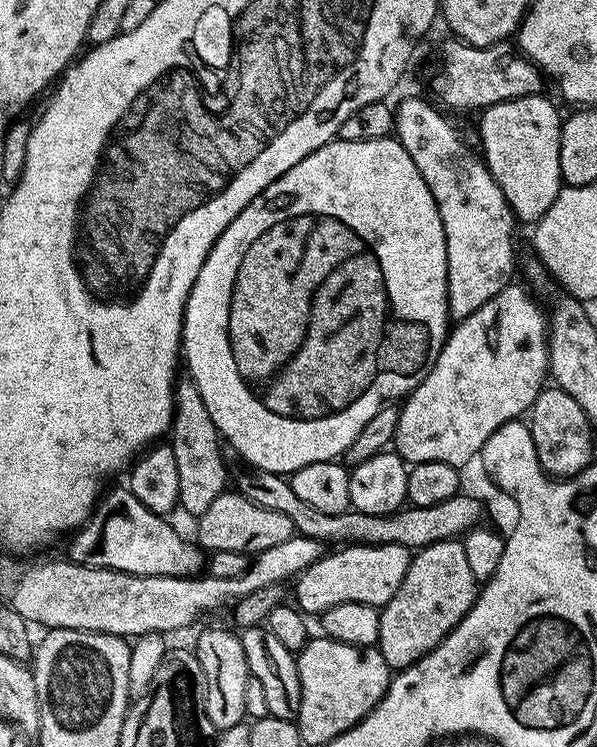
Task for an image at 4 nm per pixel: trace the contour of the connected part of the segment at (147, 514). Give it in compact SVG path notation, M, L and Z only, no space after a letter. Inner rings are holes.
M120 486L113 492L105 491L101 495L93 513L75 529L71 537L67 555L76 564L85 564L91 568L109 568L135 576L194 576L205 567L206 556L191 539L183 540L174 529L168 525L165 517L154 514L134 498L134 494L127 487Z

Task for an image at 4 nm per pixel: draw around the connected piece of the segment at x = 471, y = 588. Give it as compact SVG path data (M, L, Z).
M459 539L434 542L419 549L406 570L406 578L402 578L402 586L380 608L378 647L389 668L408 668L433 652L452 633L454 626L466 618L474 606L477 591L478 581L470 574L466 550Z

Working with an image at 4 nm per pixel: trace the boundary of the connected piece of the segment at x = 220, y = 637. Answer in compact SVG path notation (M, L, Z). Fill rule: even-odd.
M208 628L196 640L194 651L204 675L204 705L210 722L223 730L241 723L246 710L246 678L250 675L244 647L235 631ZM233 632L233 633L232 633Z

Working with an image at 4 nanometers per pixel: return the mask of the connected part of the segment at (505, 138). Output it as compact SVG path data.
M527 95L481 111L478 134L482 156L503 190L517 221L532 226L550 209L563 185L561 178L562 116L545 95Z

